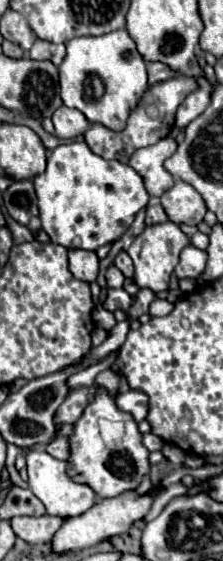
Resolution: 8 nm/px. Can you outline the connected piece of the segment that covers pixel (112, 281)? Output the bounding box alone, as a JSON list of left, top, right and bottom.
[105,266,125,288]

